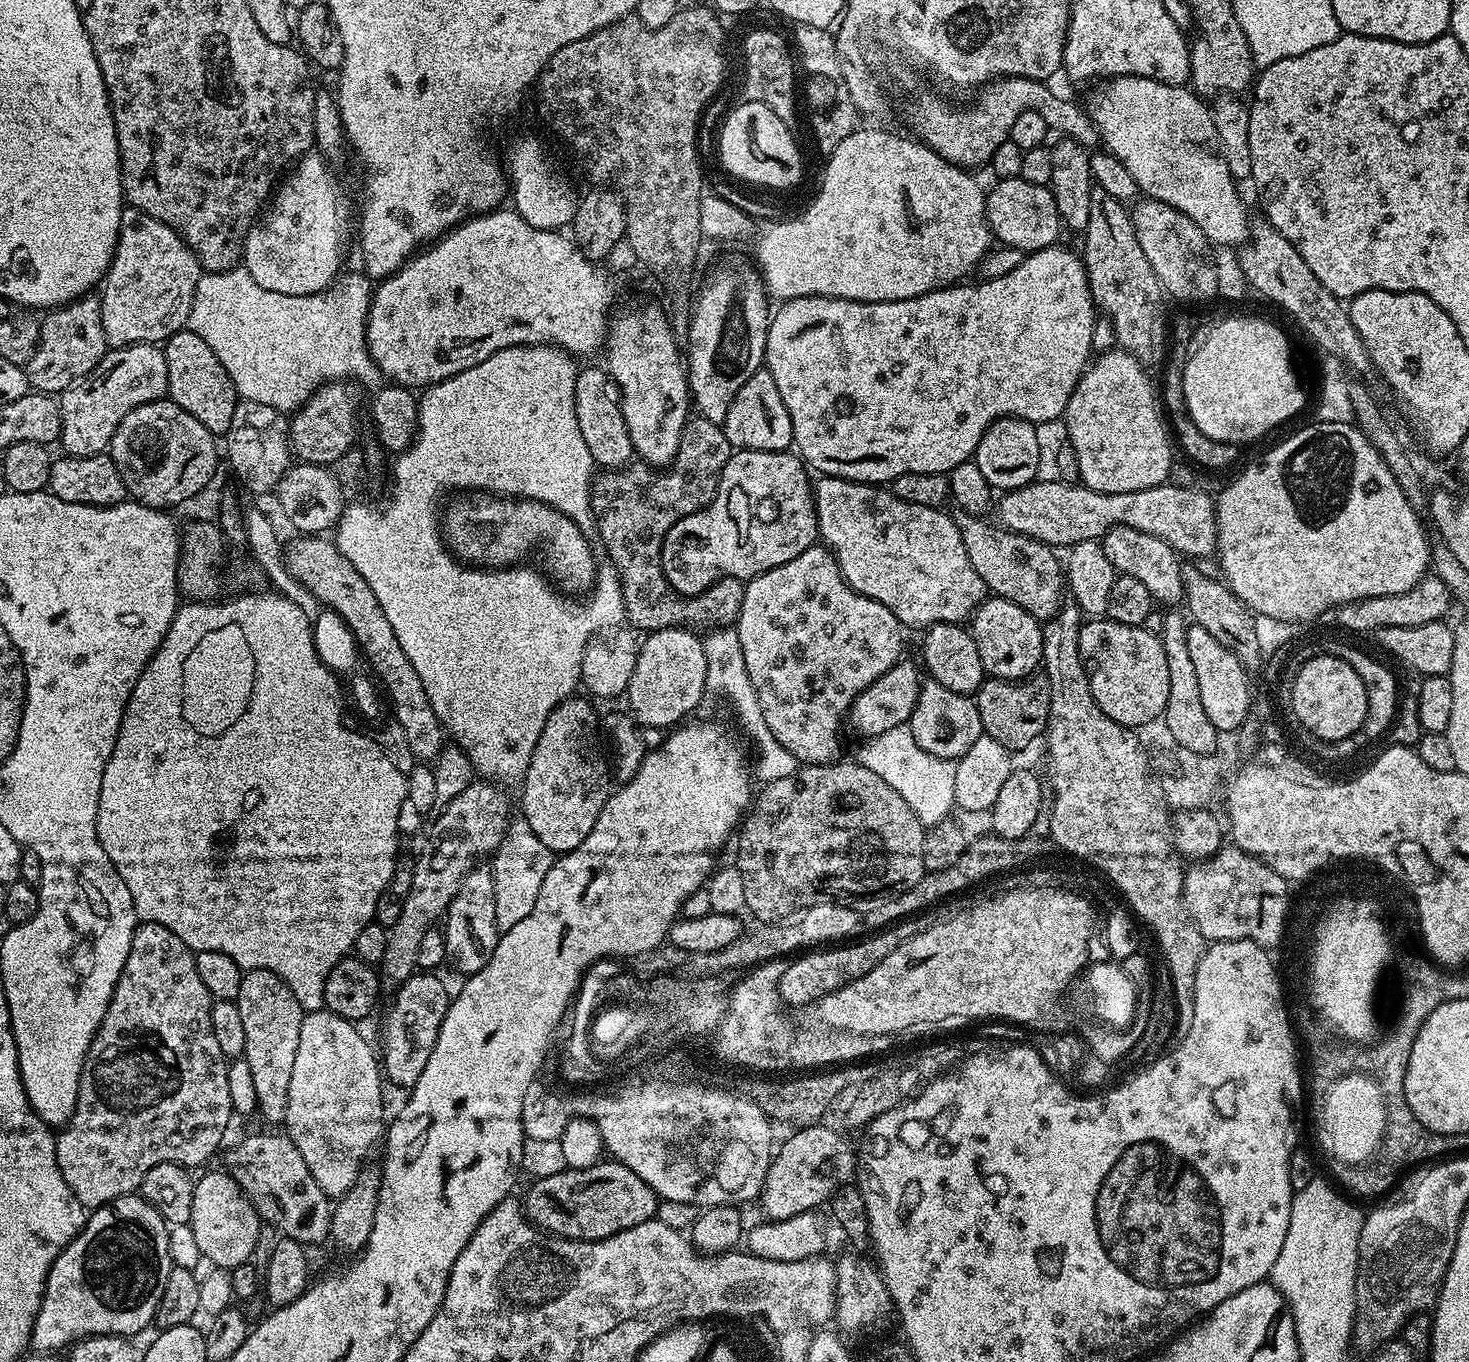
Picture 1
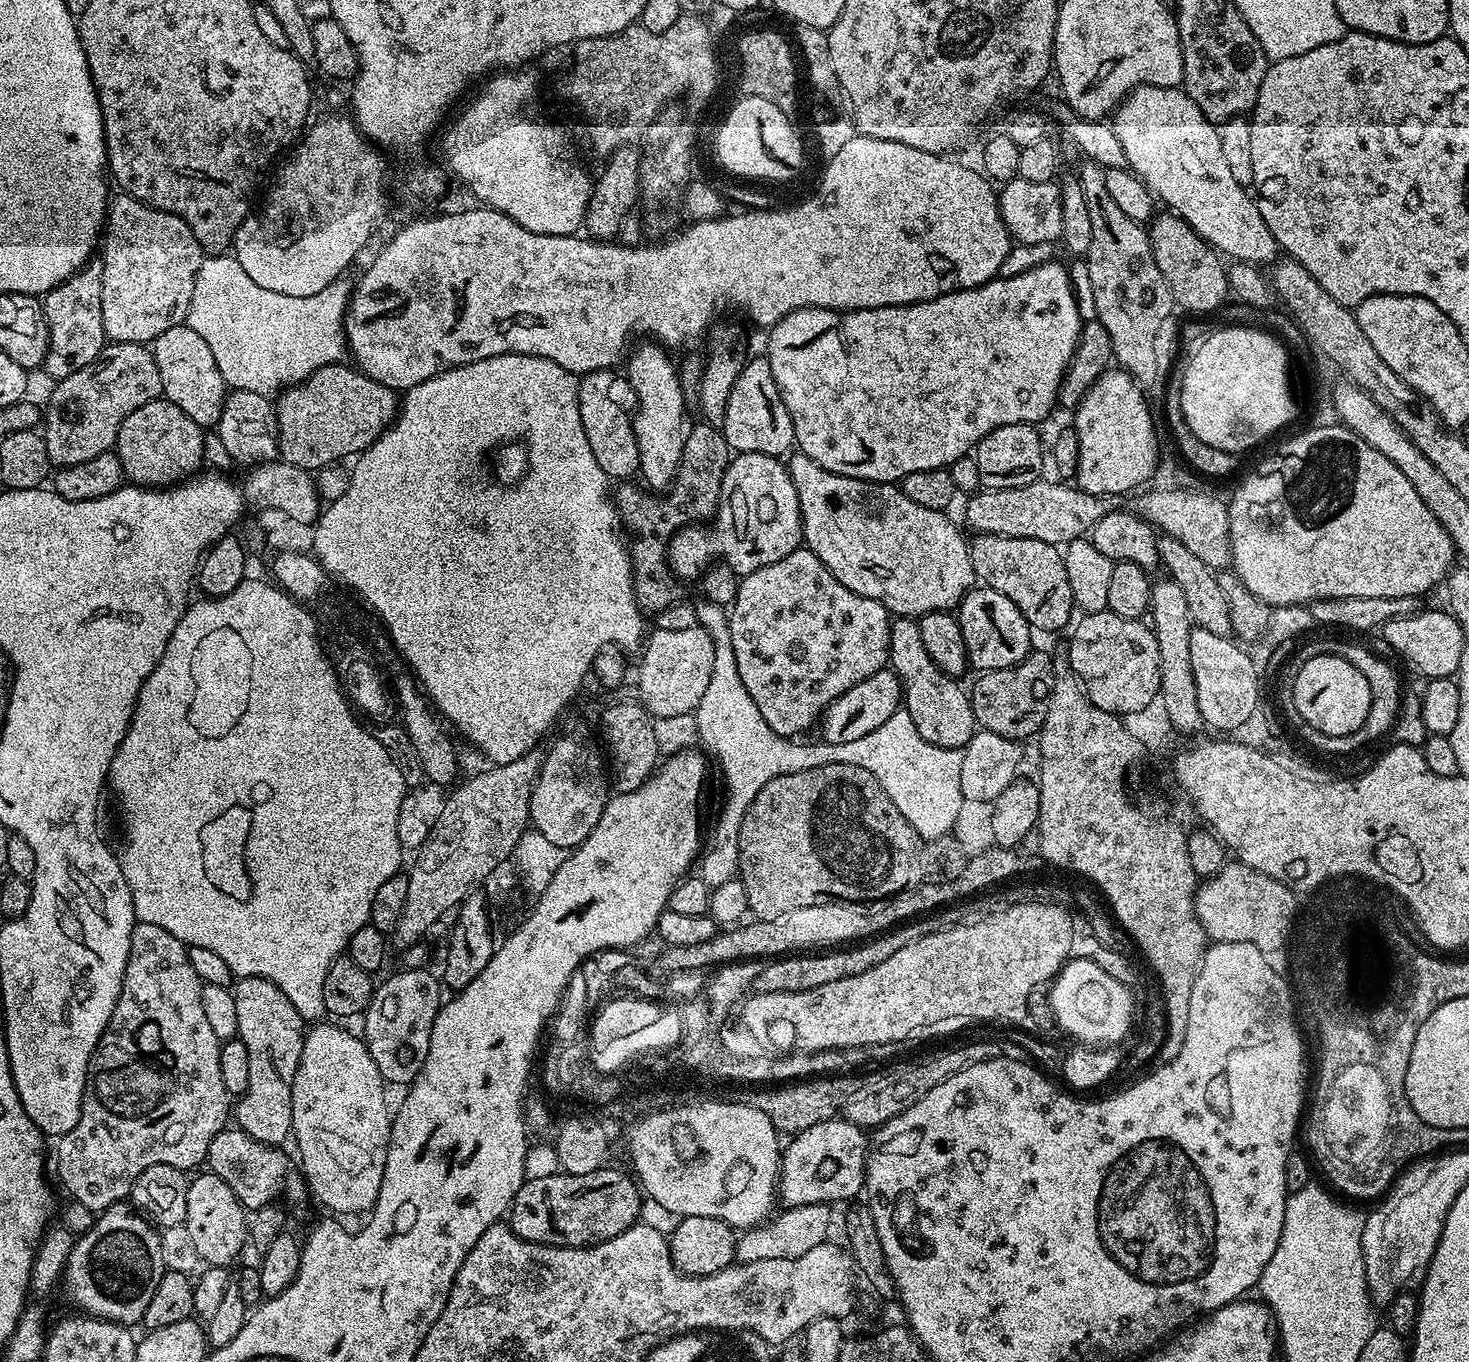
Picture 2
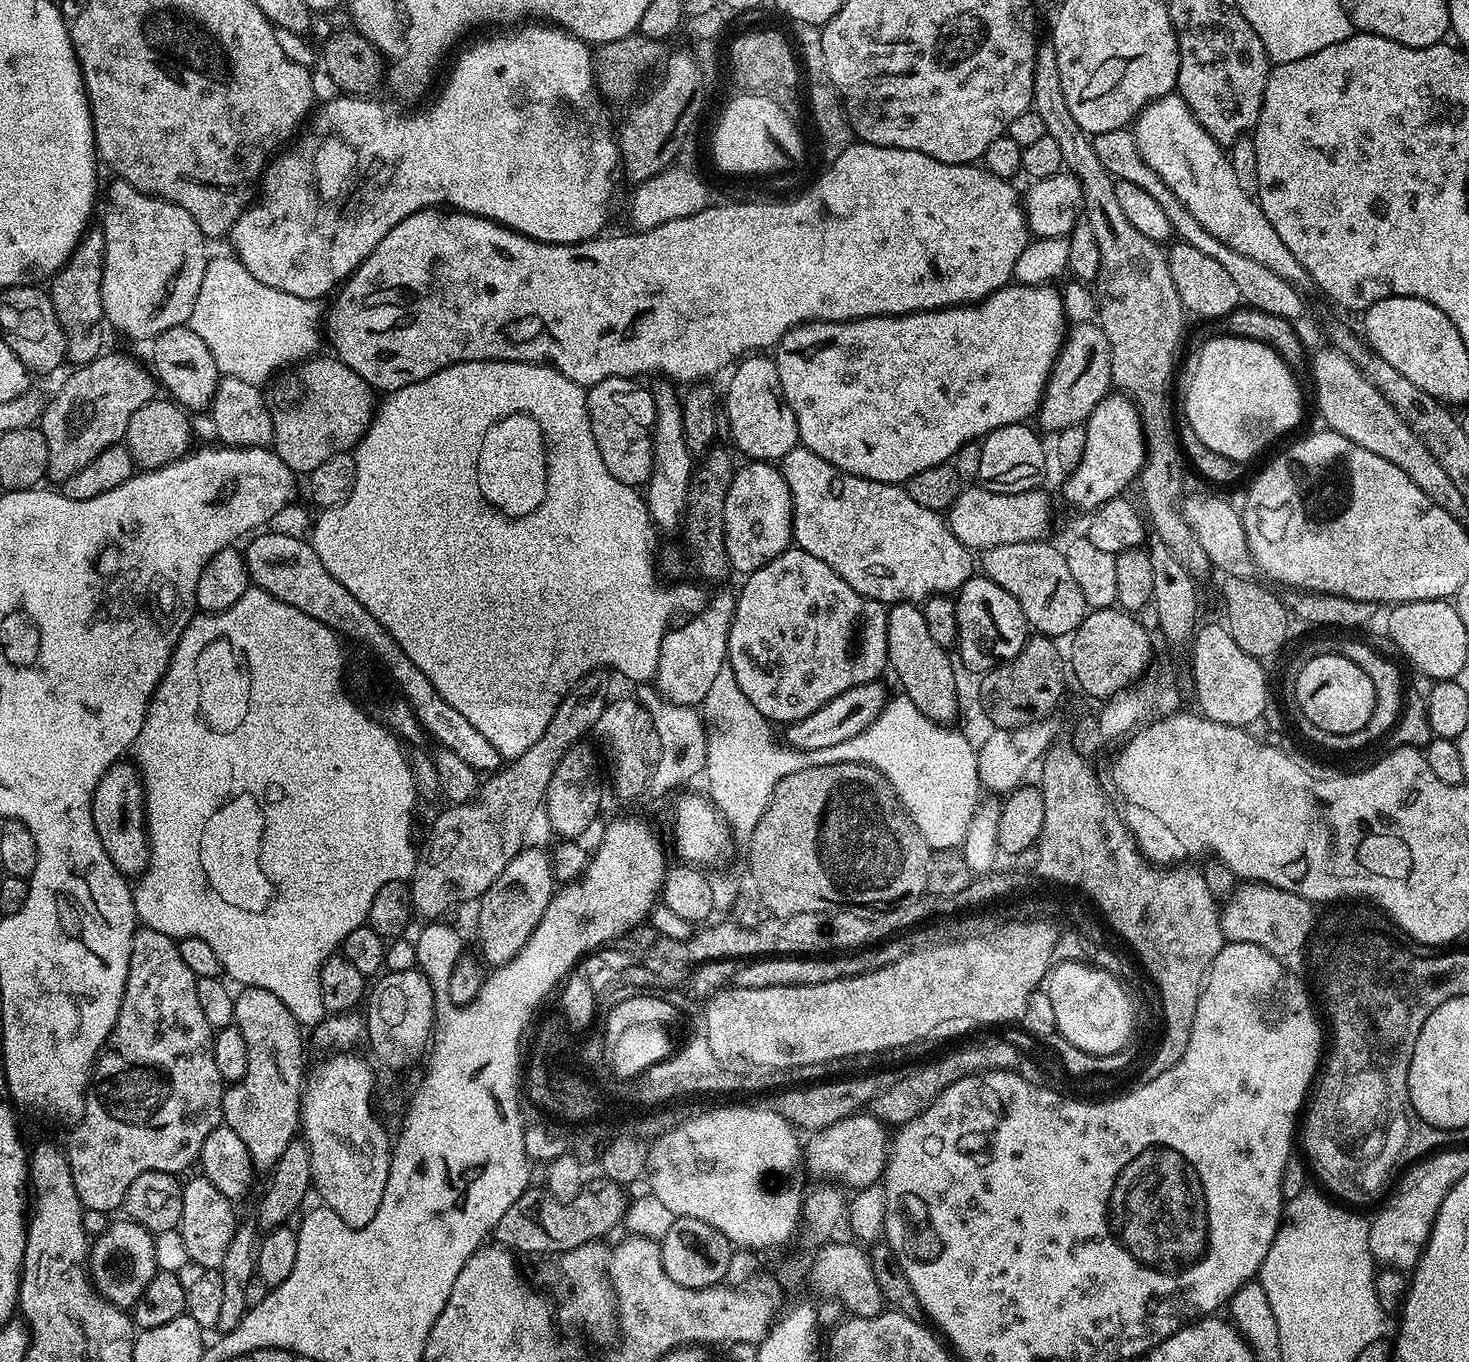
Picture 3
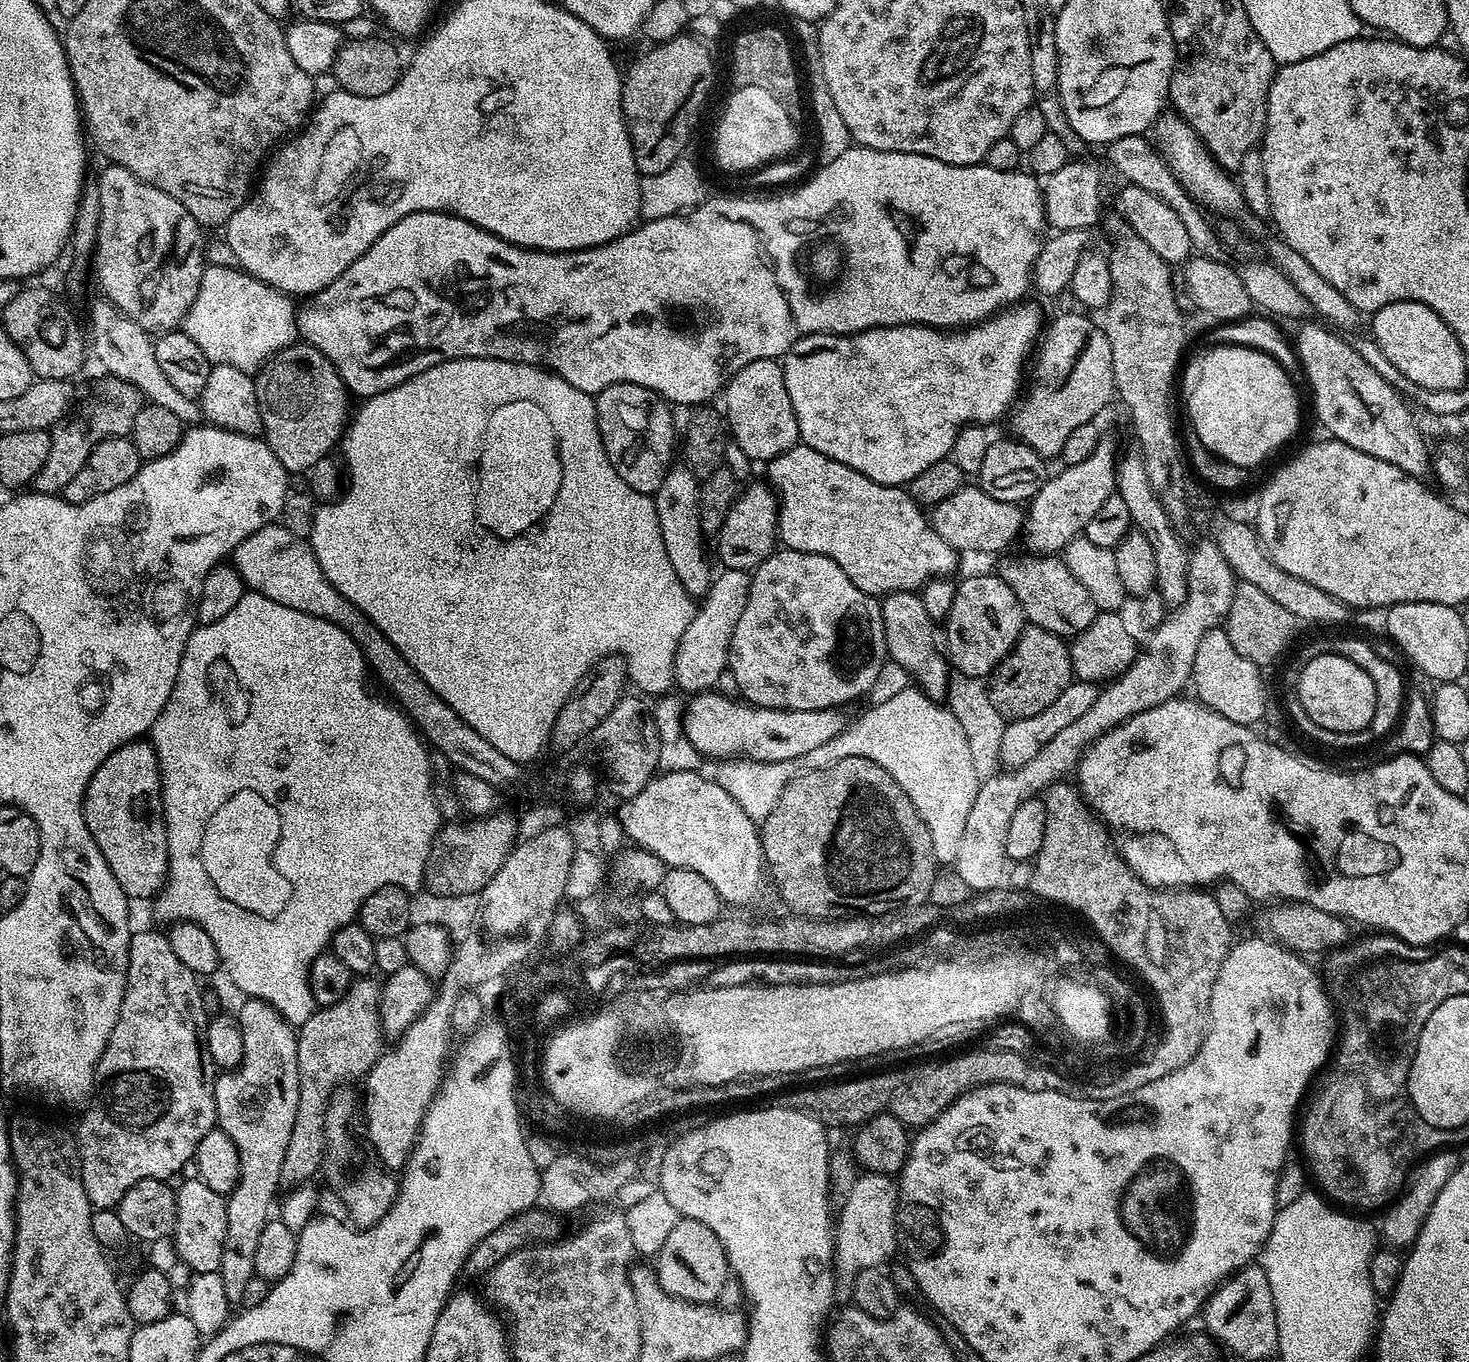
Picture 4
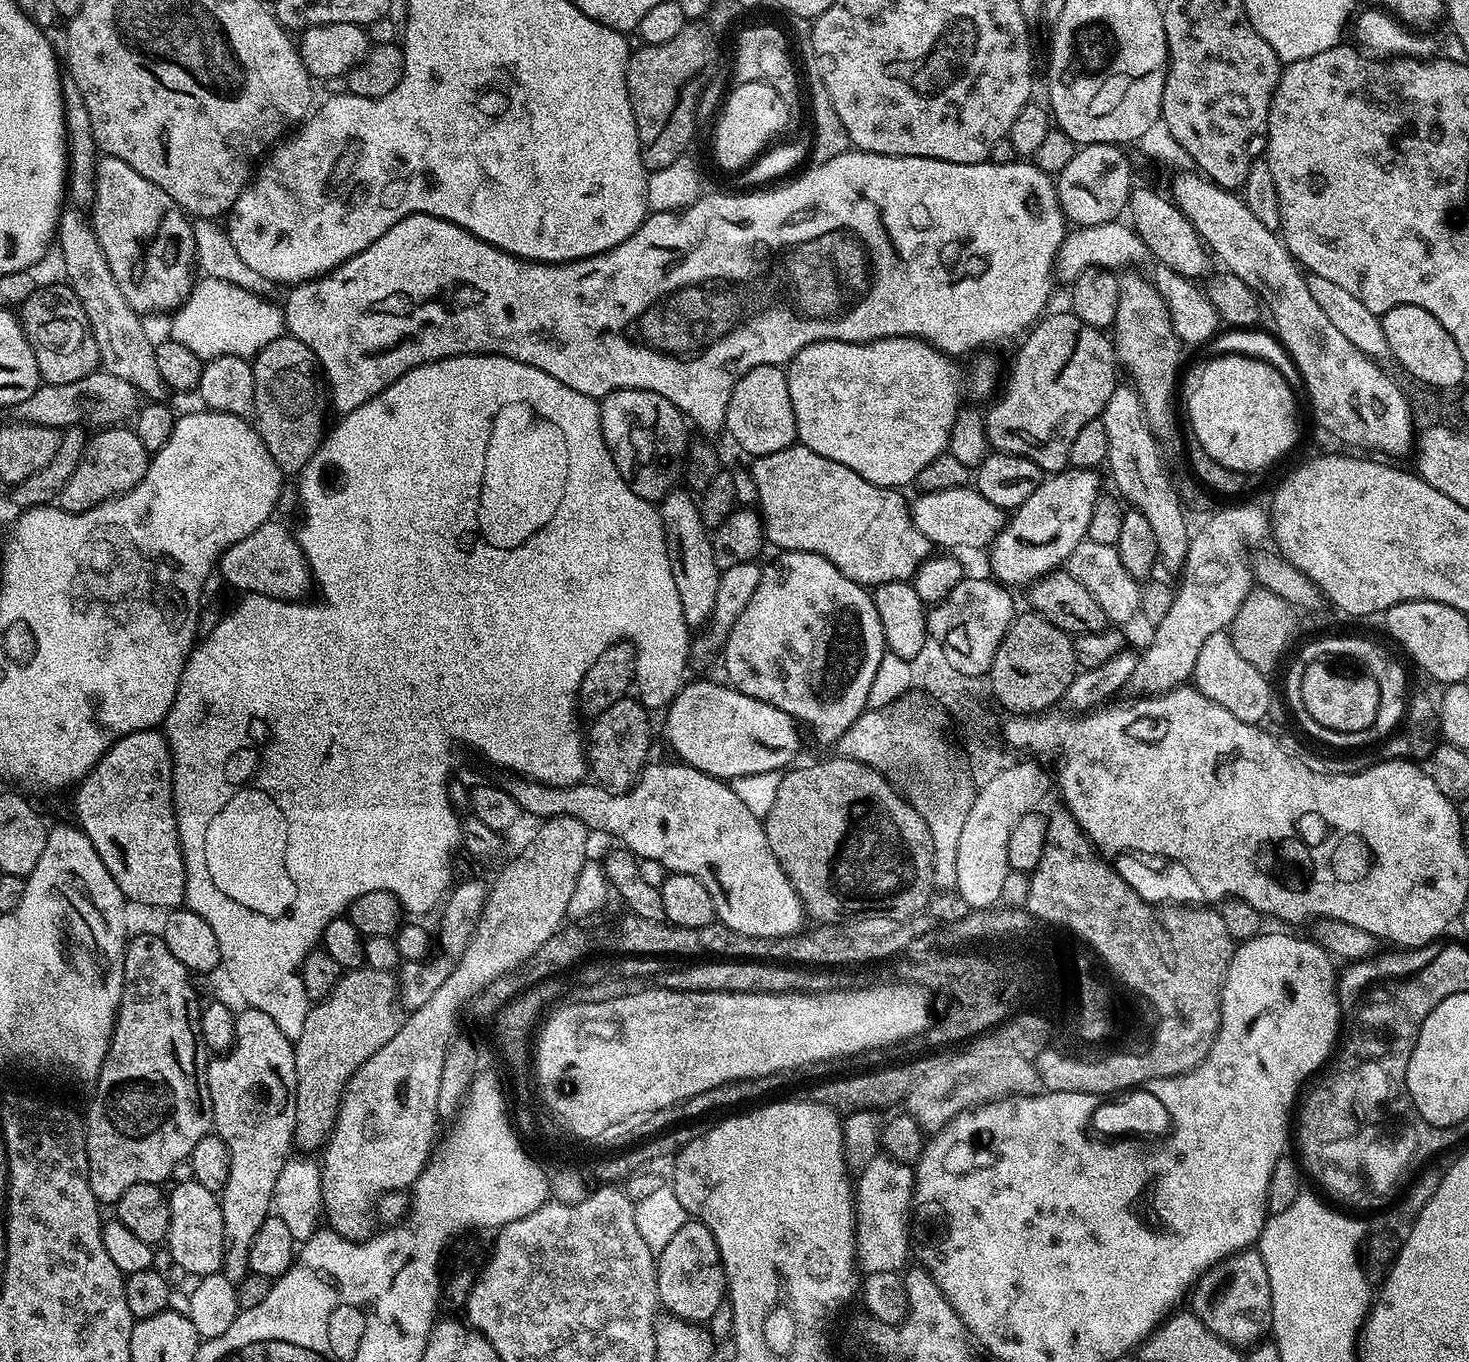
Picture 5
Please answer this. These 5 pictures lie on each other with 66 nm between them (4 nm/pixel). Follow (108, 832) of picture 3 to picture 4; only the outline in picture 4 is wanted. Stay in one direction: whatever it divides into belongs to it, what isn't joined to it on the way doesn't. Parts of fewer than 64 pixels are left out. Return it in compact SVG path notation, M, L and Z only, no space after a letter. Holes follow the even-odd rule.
M133 742L123 744L121 748L114 750L114 754L110 754L106 758L106 762L102 762L102 766L98 766L94 778L90 778L90 782L86 786L84 817L86 818L86 826L90 826L90 834L94 838L94 842L98 842L98 850L102 850L102 858L106 858L106 866L110 866L114 878L118 878L118 886L122 886L122 890L128 895L129 901L148 902L159 896L160 889L164 887L168 879L168 828L164 824L164 797L162 795L160 759L156 757L156 749L152 747L151 743Z

